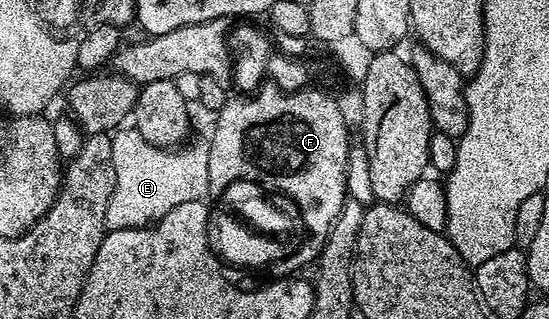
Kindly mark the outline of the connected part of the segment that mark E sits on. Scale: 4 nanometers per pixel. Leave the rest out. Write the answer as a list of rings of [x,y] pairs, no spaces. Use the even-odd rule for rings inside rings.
[[[136,128],[125,129],[118,129],[112,135],[111,160],[115,164],[115,192],[111,192],[111,200],[107,204],[105,225],[109,230],[144,228],[167,216],[171,208],[202,201],[209,194],[209,147],[204,141],[190,141],[176,148],[152,146],[143,140]]]

